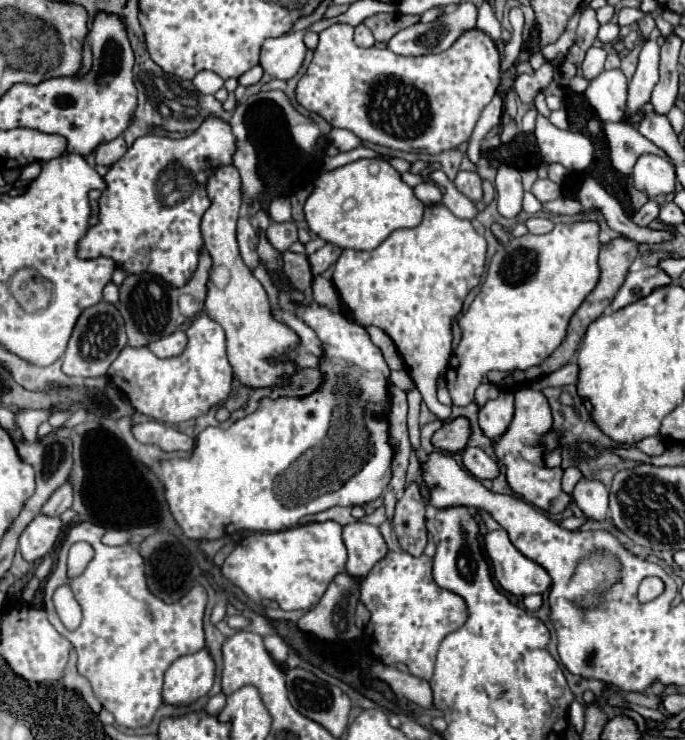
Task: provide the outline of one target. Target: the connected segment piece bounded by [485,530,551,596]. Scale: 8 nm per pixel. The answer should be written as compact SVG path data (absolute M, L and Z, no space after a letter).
M505 530L485 534L485 548L491 558L496 583L506 592L515 596L543 594L551 588L549 572L523 556Z

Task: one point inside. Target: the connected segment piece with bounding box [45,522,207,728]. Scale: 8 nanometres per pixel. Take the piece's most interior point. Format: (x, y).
(128, 638)

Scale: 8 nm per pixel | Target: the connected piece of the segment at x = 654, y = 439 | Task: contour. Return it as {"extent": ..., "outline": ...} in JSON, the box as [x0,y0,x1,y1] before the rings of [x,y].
{"extent":[635,436,665,456],"outline":[[[649,436],[649,438],[635,442],[635,448],[645,452],[647,456],[659,456],[659,454],[665,452],[665,442],[659,436]]]}

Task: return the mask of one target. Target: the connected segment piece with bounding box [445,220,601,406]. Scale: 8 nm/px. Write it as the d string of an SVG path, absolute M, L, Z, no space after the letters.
M593 220L555 224L549 234L525 234L521 238L511 238L507 246L497 250L497 254L491 258L481 292L471 302L467 314L459 318L463 338L451 356L445 376L455 406L469 406L475 400L477 386L491 370L527 370L541 364L555 348L559 348L567 336L567 326L573 312L577 312L577 308L599 282L599 250L599 224Z

